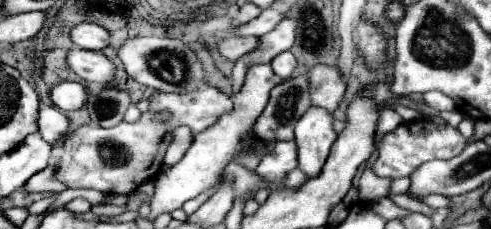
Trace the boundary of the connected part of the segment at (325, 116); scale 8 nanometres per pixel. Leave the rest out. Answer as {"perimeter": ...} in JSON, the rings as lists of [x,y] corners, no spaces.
{"perimeter":[[[311,106],[295,126],[297,168],[309,178],[319,176],[335,138],[333,116],[323,108]]]}

